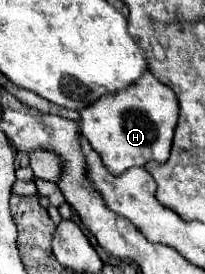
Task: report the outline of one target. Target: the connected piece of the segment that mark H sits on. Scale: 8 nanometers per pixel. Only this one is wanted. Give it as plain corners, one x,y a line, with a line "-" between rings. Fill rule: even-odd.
146,72
136,84
102,96
88,108
82,108
80,116
80,132
100,154
104,166
118,176
132,166
144,166
148,160
168,160
174,128
178,124
178,100
166,84

